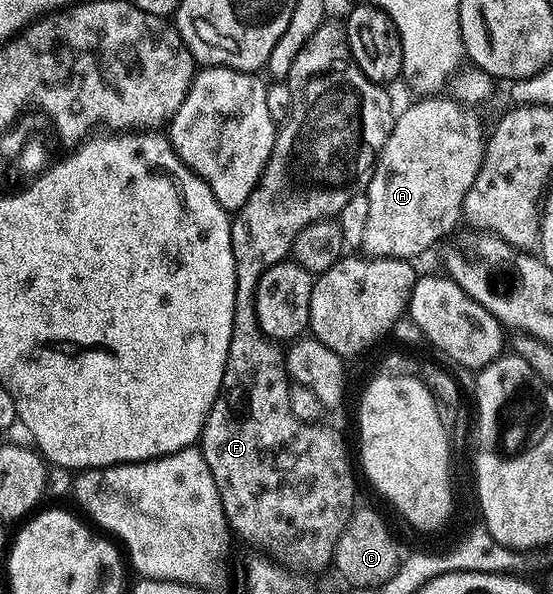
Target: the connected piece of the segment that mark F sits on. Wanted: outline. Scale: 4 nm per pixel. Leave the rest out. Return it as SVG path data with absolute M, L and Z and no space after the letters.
M326 21L323 26L319 29L315 29L315 33L311 33L311 37L305 42L303 45L303 49L299 49L299 57L295 57L295 65L291 65L291 69L289 70L287 76L287 82L289 88L291 89L291 109L289 110L289 118L284 120L283 126L278 130L277 133L277 140L275 141L275 145L273 146L273 152L271 153L271 157L267 161L267 165L263 169L263 173L259 177L259 181L255 185L255 189L251 193L251 197L247 197L247 201L243 206L241 206L238 211L232 216L230 225L229 225L229 232L231 233L231 249L233 250L233 256L235 257L235 313L233 314L233 324L231 325L231 345L227 349L227 365L223 369L223 381L221 382L221 388L219 389L219 393L215 397L215 405L212 409L209 410L209 416L205 419L205 428L201 430L201 438L199 440L199 450L203 458L206 459L206 463L209 469L211 469L211 476L214 478L215 485L218 487L219 497L222 501L223 513L226 515L226 521L229 523L230 532L234 536L237 535L241 539L246 539L249 543L270 543L273 547L281 547L281 551L283 554L286 555L289 559L294 559L297 563L306 563L307 566L310 567L311 570L317 571L320 567L329 567L333 561L333 554L335 553L335 545L339 541L339 537L343 533L343 529L347 525L347 521L349 518L352 517L354 510L355 510L355 502L353 503L353 498L357 495L357 483L353 480L353 467L355 471L355 463L349 460L349 447L345 444L345 439L343 436L340 435L339 432L336 431L333 427L321 427L322 425L318 425L317 423L301 423L299 421L299 417L295 417L295 413L291 413L291 397L289 396L289 388L291 386L291 380L289 378L289 372L285 370L285 355L283 351L280 351L278 344L274 342L274 340L268 339L263 332L259 329L259 321L257 320L257 314L255 313L255 305L253 304L253 298L255 297L255 289L259 285L259 277L263 277L263 273L267 273L267 269L271 269L271 265L275 265L276 263L283 263L286 262L290 258L291 252L293 250L293 242L295 241L295 237L298 233L304 229L307 225L311 225L315 221L319 221L320 219L332 219L338 215L340 215L341 210L343 209L343 205L347 205L347 201L351 201L351 197L355 197L356 195L362 194L368 188L369 182L371 181L371 177L373 176L373 168L377 166L377 156L380 155L381 150L385 148L385 142L387 141L387 137L391 133L391 129L393 128L393 124L395 122L395 110L393 111L393 99L391 96L388 95L386 88L379 83L373 83L370 79L365 76L358 69L357 64L353 62L353 58L351 57L351 53L349 52L349 46L347 45L347 41L345 40L345 29L344 26L340 22L333 23L333 21Z

